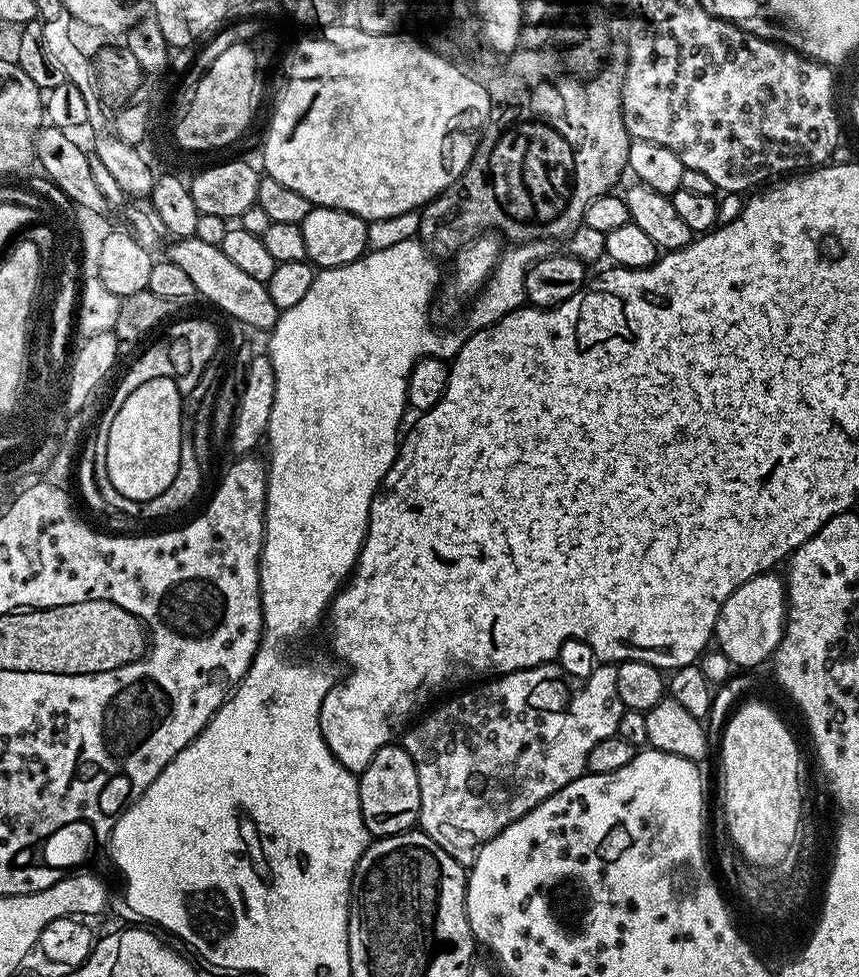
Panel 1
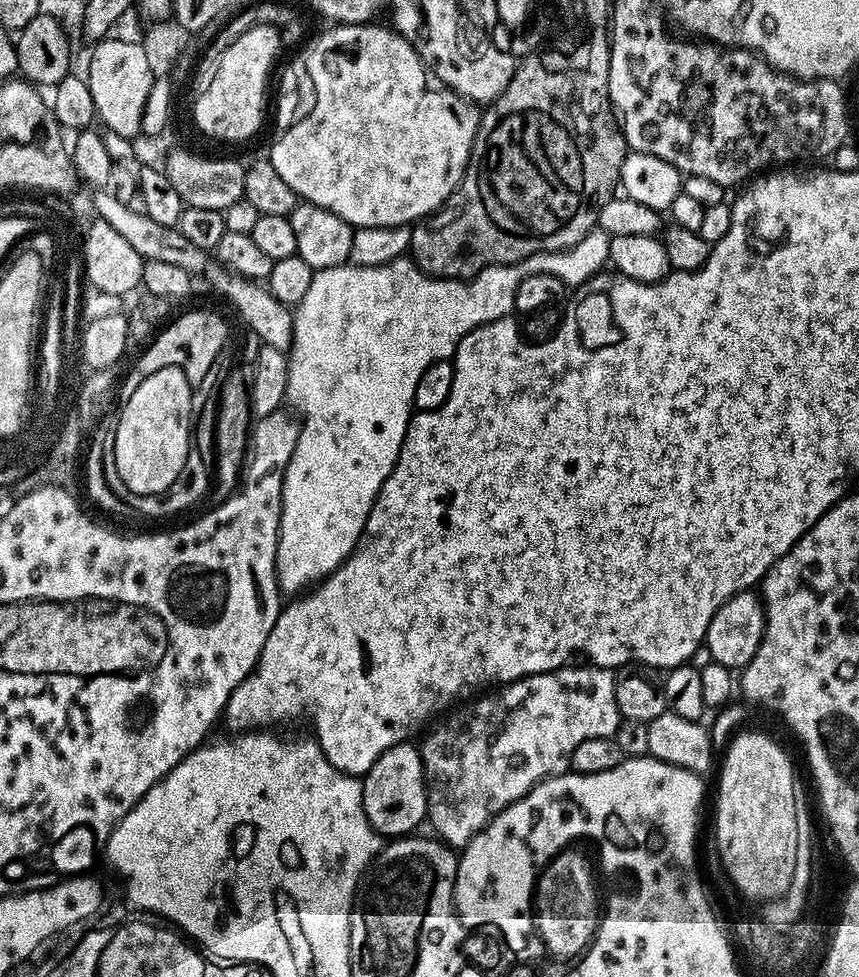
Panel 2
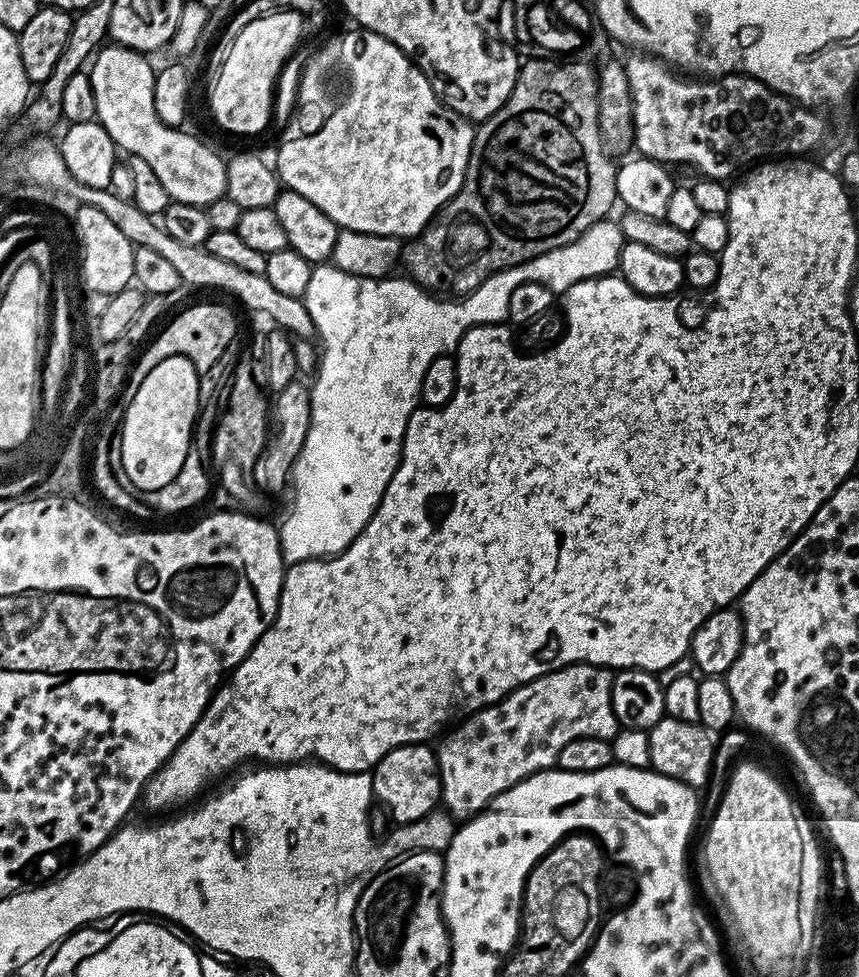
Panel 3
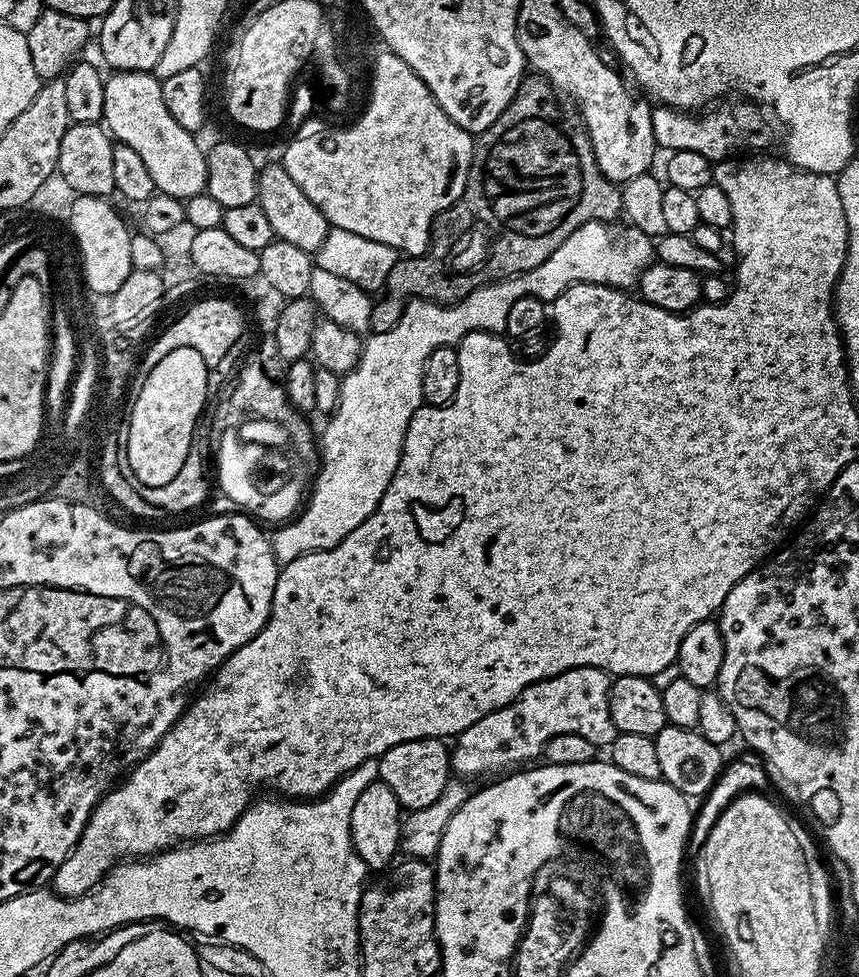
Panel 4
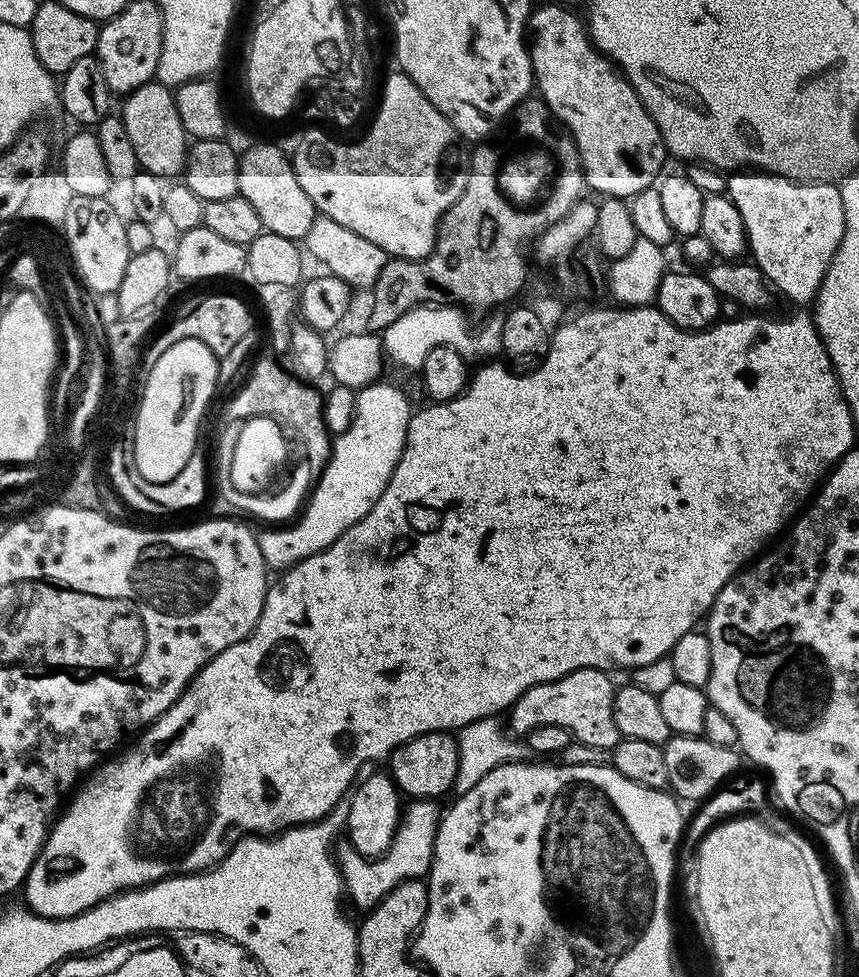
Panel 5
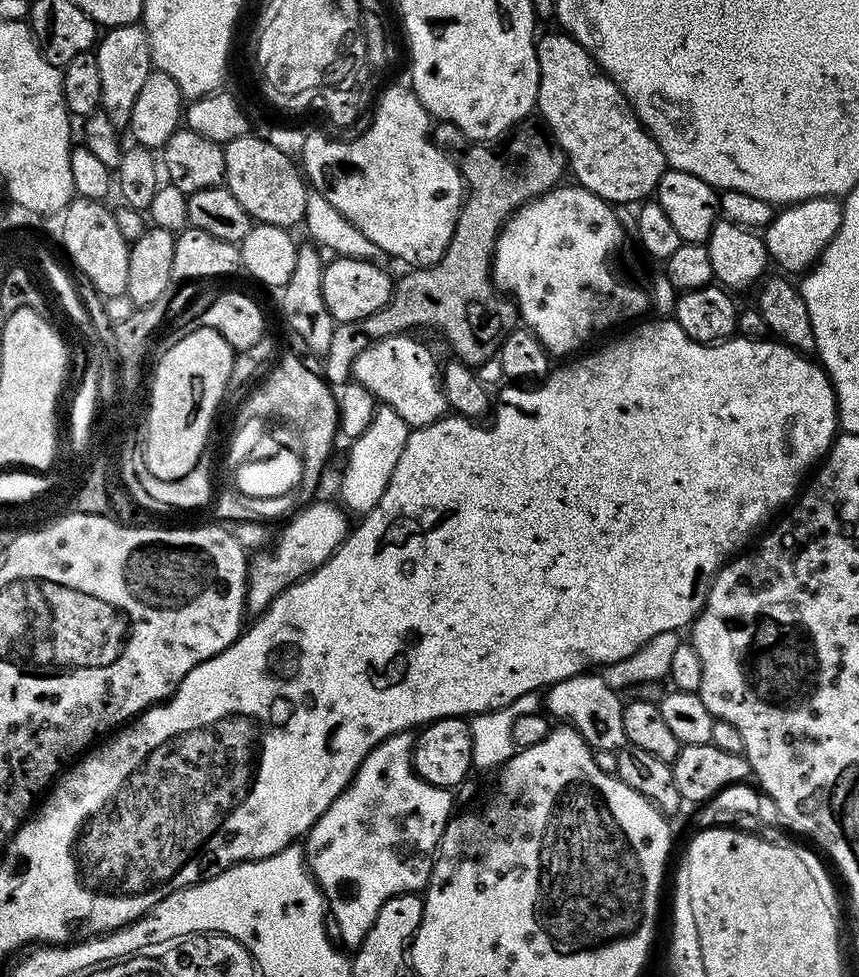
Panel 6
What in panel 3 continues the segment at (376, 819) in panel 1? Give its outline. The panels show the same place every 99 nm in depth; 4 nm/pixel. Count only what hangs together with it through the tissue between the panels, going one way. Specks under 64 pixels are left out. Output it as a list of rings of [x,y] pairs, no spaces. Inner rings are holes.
[[[427,743],[407,744],[390,750],[372,769],[372,795],[375,803],[388,811],[393,825],[409,824],[430,814],[441,803],[440,775],[435,751]]]

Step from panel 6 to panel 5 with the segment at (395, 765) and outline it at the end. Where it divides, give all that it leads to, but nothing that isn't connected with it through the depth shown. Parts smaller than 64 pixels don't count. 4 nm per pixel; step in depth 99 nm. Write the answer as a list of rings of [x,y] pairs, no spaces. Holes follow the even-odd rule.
[[[413,799],[412,804],[403,809],[396,832],[393,834],[392,841],[389,848],[376,857],[376,859],[368,859],[358,852],[358,850],[351,846],[344,846],[341,850],[340,856],[338,852],[338,867],[340,870],[340,878],[342,881],[343,891],[363,910],[371,910],[375,908],[378,901],[386,895],[390,890],[394,890],[394,886],[398,886],[407,880],[419,880],[427,877],[428,871],[432,869],[432,851],[436,845],[436,831],[440,825],[440,817],[442,815],[441,809],[436,809],[437,806],[430,800]]]

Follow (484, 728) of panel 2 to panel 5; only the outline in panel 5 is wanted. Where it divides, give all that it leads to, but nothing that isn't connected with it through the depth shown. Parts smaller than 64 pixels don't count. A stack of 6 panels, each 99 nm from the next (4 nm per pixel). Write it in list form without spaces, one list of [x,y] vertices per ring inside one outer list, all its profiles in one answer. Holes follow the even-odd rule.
[[[583,668],[582,670],[574,670],[554,682],[535,684],[533,688],[526,689],[516,699],[516,703],[510,709],[510,717],[512,716],[512,724],[510,723],[511,731],[516,734],[527,734],[530,729],[537,728],[543,724],[562,726],[568,732],[571,732],[577,741],[589,744],[590,746],[613,748],[622,737],[618,726],[614,726],[616,688],[608,675],[607,671],[598,668]]]

